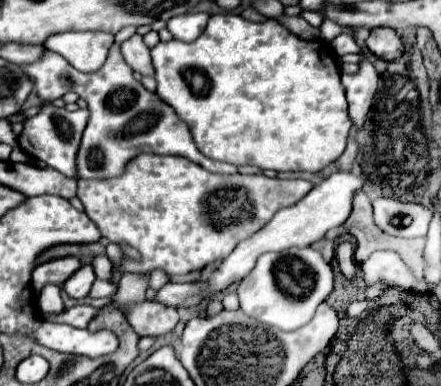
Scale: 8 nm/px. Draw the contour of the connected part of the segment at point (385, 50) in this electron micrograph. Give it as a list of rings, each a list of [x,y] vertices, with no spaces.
[[[389,27],[373,29],[371,35],[367,37],[367,47],[373,55],[377,55],[379,59],[385,59],[385,61],[395,61],[403,55],[401,37],[397,35],[395,29],[389,29]]]

